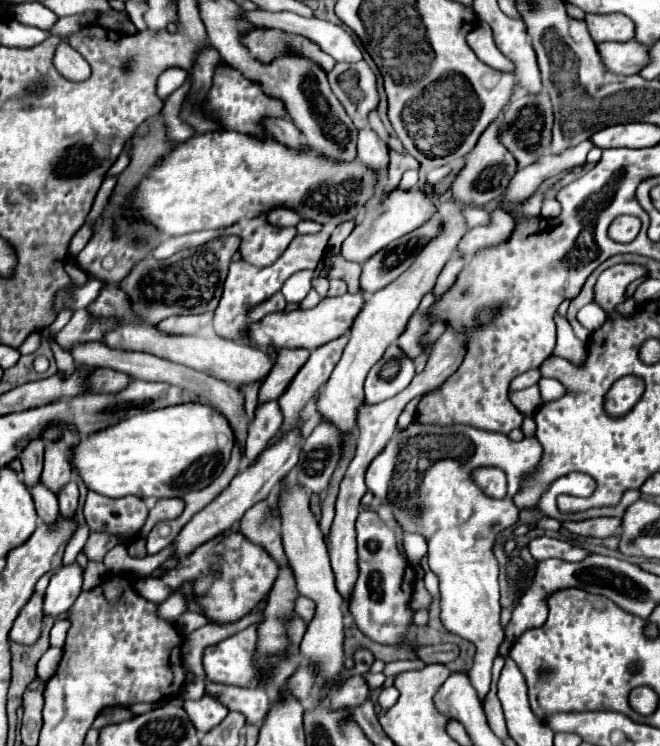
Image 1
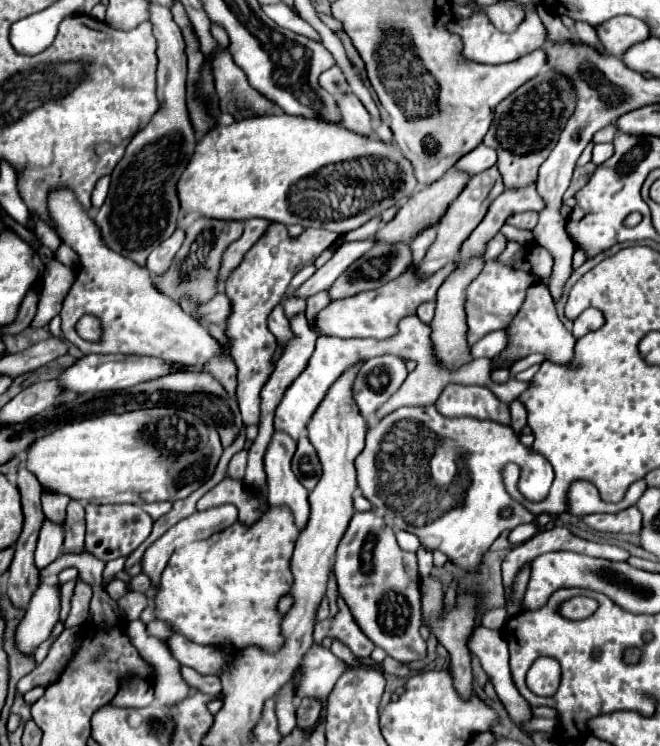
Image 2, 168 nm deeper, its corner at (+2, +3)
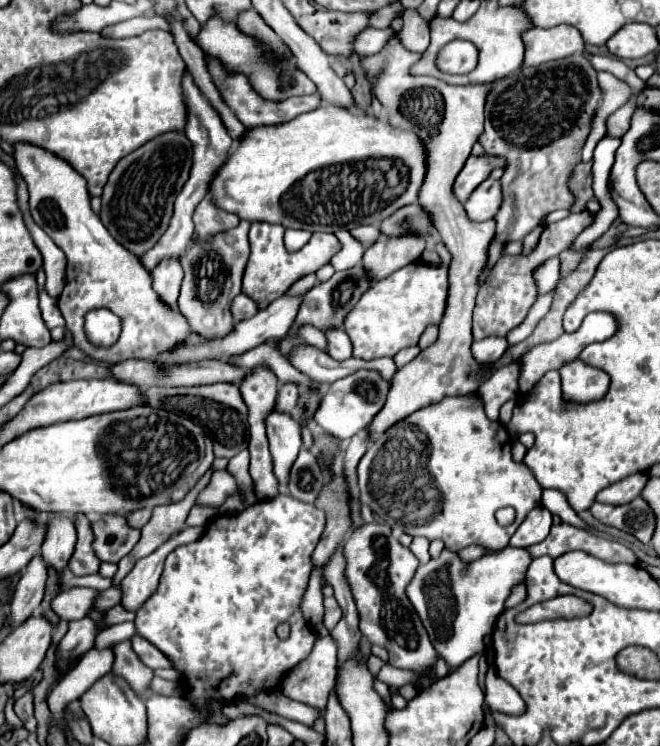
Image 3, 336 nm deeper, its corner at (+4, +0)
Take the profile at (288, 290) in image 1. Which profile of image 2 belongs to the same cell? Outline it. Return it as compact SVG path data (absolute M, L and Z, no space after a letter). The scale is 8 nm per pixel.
M288 298L288 300L284 300L284 310L286 310L286 314L288 314L290 318L294 318L294 316L298 316L300 312L306 310L306 302L304 302L304 300L296 300L296 298Z

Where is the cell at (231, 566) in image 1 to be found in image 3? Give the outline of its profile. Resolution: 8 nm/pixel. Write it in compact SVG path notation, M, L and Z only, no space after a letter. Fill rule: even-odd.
M278 495L270 501L260 501L260 503L254 503L252 507L248 507L246 511L238 513L238 515L218 515L206 529L206 533L202 535L202 539L198 539L196 543L190 543L190 545L182 545L178 547L176 551L172 551L168 557L166 557L166 565L164 565L164 573L160 577L160 587L156 589L156 593L136 611L136 631L140 637L148 639L150 643L154 643L162 653L170 655L170 659L174 661L176 669L182 673L182 679L184 679L184 685L186 685L186 697L192 701L192 703L212 703L212 707L216 709L214 715L212 715L212 723L226 723L228 719L224 719L220 715L220 707L228 701L232 701L234 697L238 695L246 695L246 693L258 693L262 689L270 689L274 687L280 677L290 671L296 663L300 663L314 647L314 631L310 629L310 625L306 623L306 619L302 617L298 605L300 605L300 599L306 591L306 585L308 585L308 577L310 577L310 569L312 569L312 563L310 563L310 555L322 535L322 529L324 529L324 513L320 509L316 509L314 505L310 503L302 503L290 495ZM280 623L288 623L290 625L290 635L288 639L280 639L276 635L276 627Z

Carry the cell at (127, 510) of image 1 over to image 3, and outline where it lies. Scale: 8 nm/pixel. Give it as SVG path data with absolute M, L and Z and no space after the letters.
M102 515L92 523L94 553L100 561L118 563L140 539L140 529L130 527L126 515Z

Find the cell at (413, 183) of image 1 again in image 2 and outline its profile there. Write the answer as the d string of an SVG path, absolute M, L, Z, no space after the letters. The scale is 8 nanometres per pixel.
M374 218L372 222L368 222L368 224L360 226L358 230L352 230L352 232L344 234L344 236L342 236L342 242L352 242L352 240L368 240L368 238L372 238L372 236L376 234L376 230L378 230L378 228L380 228L380 218Z

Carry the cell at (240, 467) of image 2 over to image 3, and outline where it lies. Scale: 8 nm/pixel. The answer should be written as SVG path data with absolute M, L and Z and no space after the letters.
M228 469L214 471L208 487L198 495L198 503L210 505L210 507L220 507L228 495L236 491L236 479Z

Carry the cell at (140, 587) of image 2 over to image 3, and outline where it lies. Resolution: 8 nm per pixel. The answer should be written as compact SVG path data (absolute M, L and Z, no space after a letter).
M110 587L98 595L98 599L94 601L94 607L100 611L106 611L106 609L118 605L120 599L122 599L122 587Z

